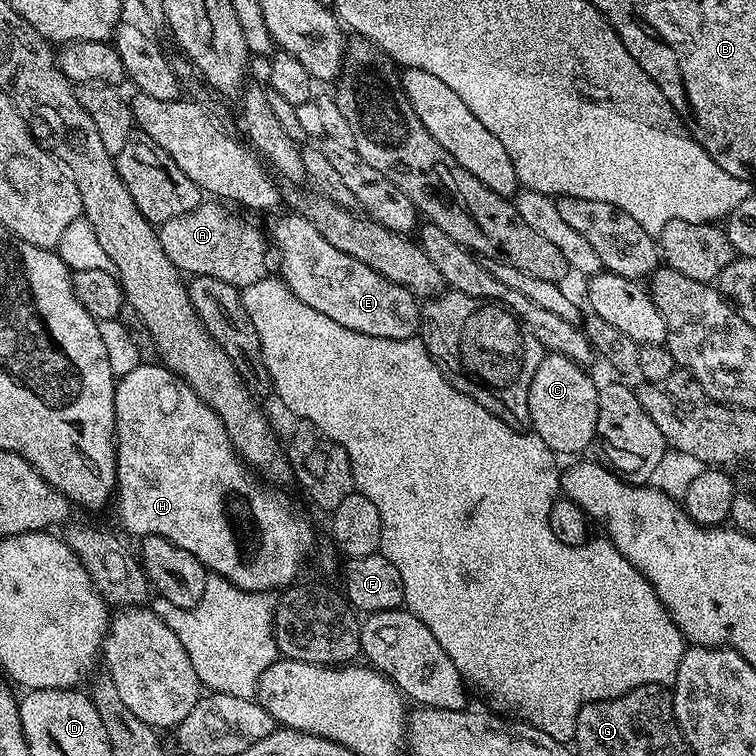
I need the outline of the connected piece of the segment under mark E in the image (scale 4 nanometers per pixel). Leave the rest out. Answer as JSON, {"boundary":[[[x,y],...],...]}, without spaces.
{"boundary":[[[288,214],[280,216],[270,228],[270,244],[276,247],[276,256],[280,259],[279,279],[306,306],[318,310],[318,314],[326,314],[326,318],[334,318],[338,326],[346,326],[346,330],[358,330],[362,334],[370,334],[374,338],[390,338],[391,340],[411,340],[420,330],[421,301],[410,290],[382,278],[378,270],[370,270],[366,262],[358,262],[358,258],[350,258],[350,254],[342,254],[342,250],[334,250],[326,238],[314,225],[302,215]]]}

